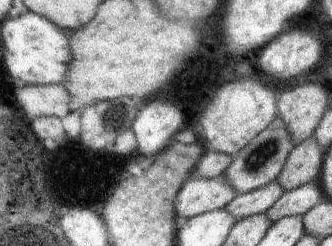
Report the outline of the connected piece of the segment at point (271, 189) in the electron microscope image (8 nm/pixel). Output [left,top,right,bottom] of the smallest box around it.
[224,182,284,221]

